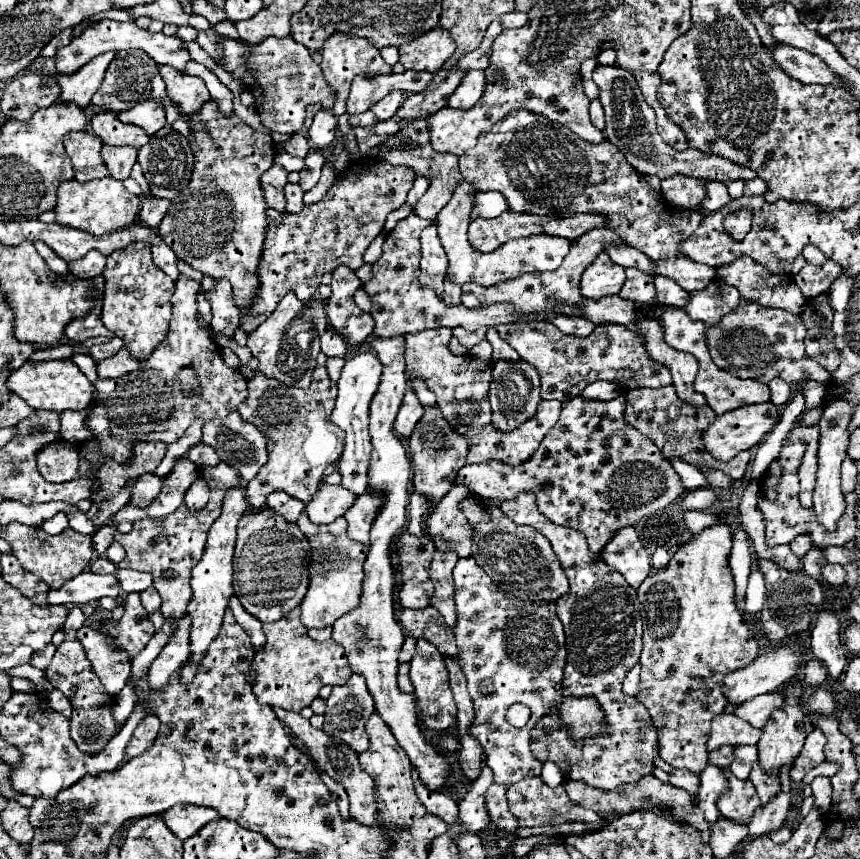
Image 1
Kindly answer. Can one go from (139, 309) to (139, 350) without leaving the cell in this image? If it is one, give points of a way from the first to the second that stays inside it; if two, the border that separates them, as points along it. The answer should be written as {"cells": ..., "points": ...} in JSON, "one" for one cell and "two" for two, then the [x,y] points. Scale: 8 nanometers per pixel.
{"cells":"one","points":[[145,336]]}

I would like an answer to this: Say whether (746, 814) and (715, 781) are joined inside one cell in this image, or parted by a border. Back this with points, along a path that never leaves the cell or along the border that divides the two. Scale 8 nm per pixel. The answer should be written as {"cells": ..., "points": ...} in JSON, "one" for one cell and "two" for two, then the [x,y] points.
{"cells":"two","points":[[720,815],[716,801],[728,786],[727,777],[723,774],[723,769]]}

